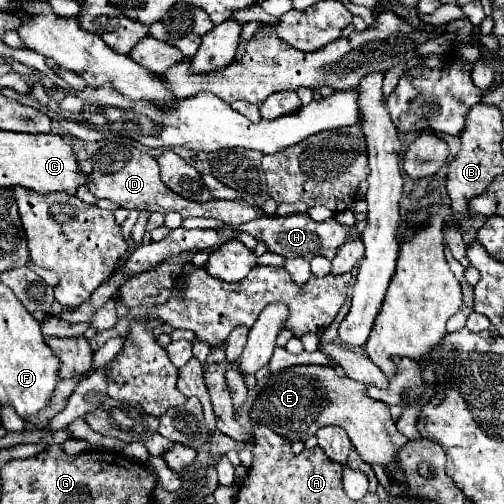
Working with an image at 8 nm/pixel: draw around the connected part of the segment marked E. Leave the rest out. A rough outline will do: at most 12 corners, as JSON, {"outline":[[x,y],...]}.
{"outline":[[332,366],[270,374],[248,416],[300,442],[346,430],[364,462],[408,442],[388,404]]}

